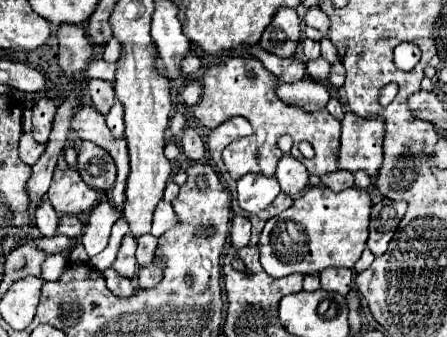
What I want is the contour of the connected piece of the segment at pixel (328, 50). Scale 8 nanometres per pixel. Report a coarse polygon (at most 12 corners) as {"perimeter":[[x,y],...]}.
{"perimeter":[[322,39],[322,57],[338,63],[340,57],[330,39]]}

